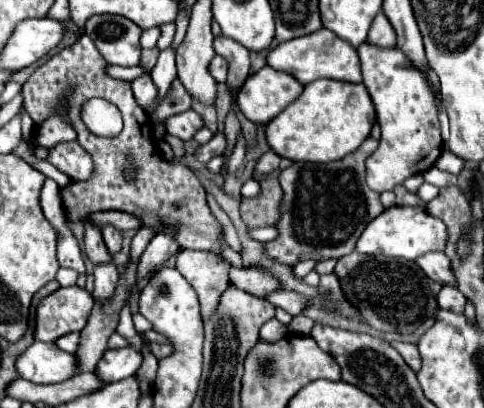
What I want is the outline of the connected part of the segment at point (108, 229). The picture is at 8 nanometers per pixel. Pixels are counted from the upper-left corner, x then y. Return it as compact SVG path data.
M104 226L102 236L104 236L104 242L106 242L110 254L118 254L118 252L122 250L122 236L120 236L120 232L118 232L116 228L112 228L112 226Z

